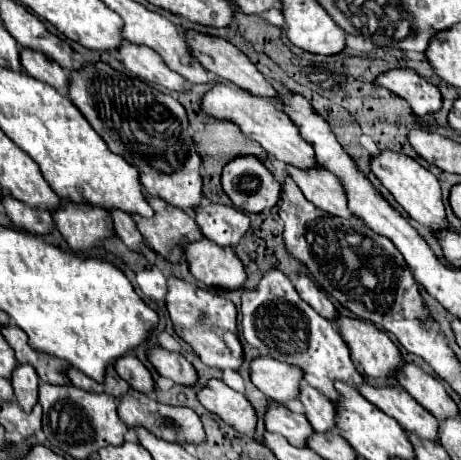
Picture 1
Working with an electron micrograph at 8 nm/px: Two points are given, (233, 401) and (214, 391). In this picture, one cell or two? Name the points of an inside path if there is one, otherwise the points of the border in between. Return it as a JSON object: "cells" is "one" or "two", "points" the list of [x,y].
{"cells":"one","points":[[224,396]]}

